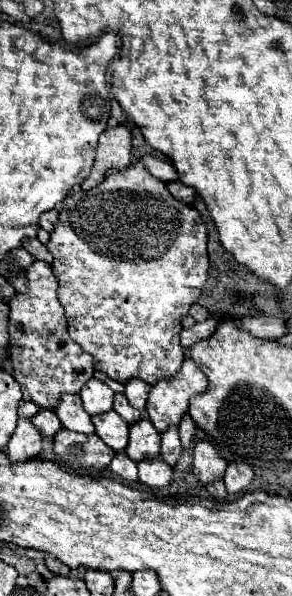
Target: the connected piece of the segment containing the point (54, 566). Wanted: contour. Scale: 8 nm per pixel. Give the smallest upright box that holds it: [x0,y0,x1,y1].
[45,557,79,577]

